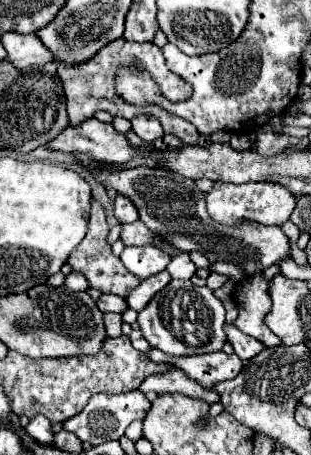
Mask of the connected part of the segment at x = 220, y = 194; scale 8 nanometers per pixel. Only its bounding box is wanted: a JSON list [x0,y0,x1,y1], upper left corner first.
[205,181,295,225]

